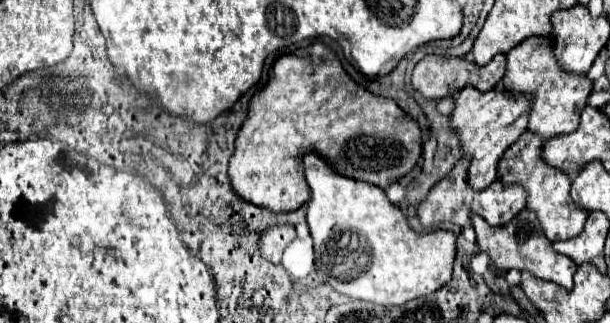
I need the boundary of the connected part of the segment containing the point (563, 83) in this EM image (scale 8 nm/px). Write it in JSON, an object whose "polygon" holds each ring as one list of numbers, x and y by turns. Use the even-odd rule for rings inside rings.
{"polygon":[[547,37,543,43,523,41,517,45,517,49,511,49,507,53,507,69,501,83,503,91,531,99,527,131,539,135,543,141,573,133,579,127,581,109,587,105,587,97,593,87,587,77,565,77,565,73,557,73,557,69,553,69,553,53,549,53,549,41,551,37]]}

